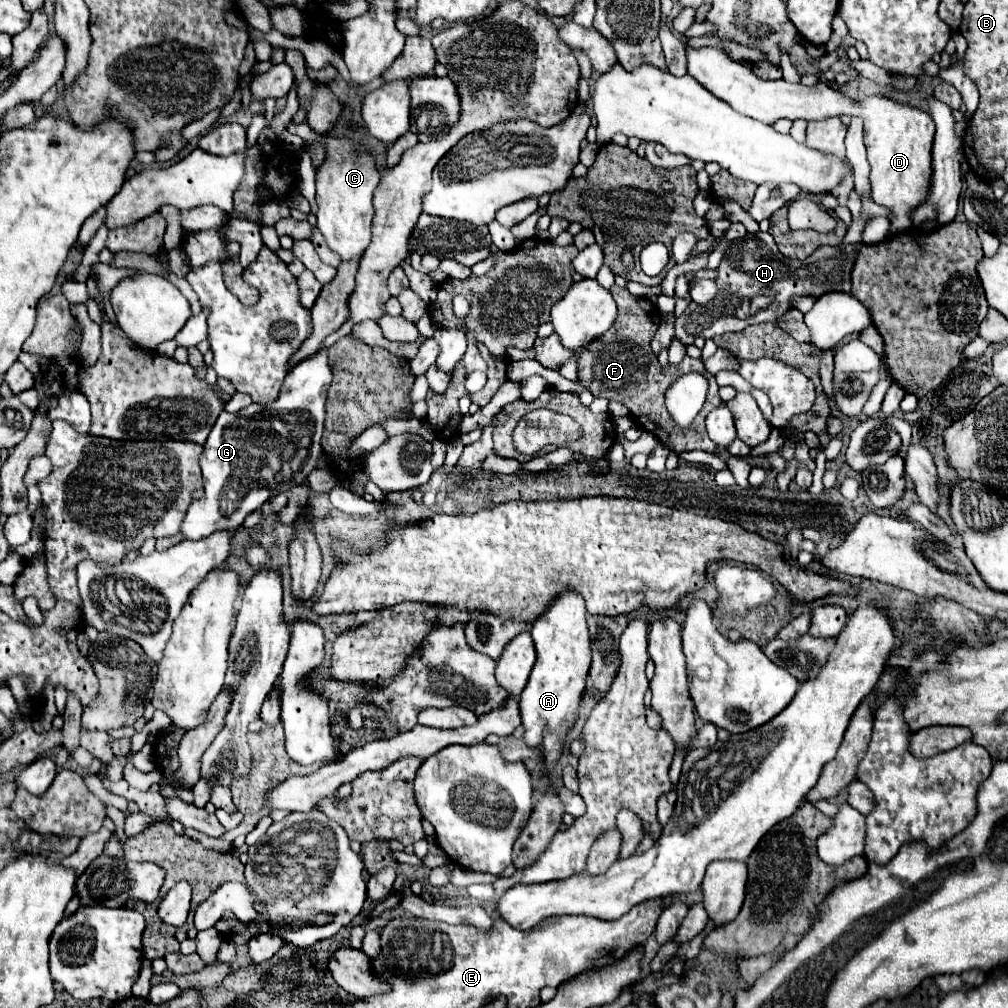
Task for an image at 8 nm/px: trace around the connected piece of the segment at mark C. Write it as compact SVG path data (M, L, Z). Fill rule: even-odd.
M346 137L328 139L328 157L316 171L316 227L326 239L326 245L340 257L340 261L360 261L370 245L372 223L372 197L380 181L380 173L374 167L372 157L360 153Z

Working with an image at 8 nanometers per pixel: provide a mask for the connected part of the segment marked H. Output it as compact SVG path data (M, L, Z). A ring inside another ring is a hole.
M748 233L742 239L730 241L724 259L716 271L716 297L706 305L690 303L682 317L676 319L674 335L684 343L692 345L696 337L714 337L728 331L742 331L750 325L776 321L790 309L792 297L812 295L822 297L830 291L850 293L850 271L856 259L856 245L816 249L812 257L804 261L792 261L784 257L770 233Z

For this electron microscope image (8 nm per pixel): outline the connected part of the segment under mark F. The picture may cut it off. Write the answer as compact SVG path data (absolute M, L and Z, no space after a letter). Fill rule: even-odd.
M614 285L610 291L614 295L614 301L618 303L618 317L616 317L614 325L602 337L598 337L586 349L582 349L580 359L578 359L578 381L582 385L586 385L594 393L594 397L606 397L606 399L616 399L616 401L624 403L630 409L634 423L638 423L638 427L642 427L644 431L654 433L674 453L680 455L680 453L692 451L692 449L716 453L718 445L708 437L706 427L704 427L704 417L708 415L708 411L722 403L719 386L716 385L714 375L706 373L706 367L700 359L690 359L688 355L682 359L682 363L666 365L662 369L654 351L650 349L650 341L660 325L658 307L652 305L648 299L634 297L628 289L622 289L618 285ZM636 347L646 347L648 353L642 351L642 355L640 355L636 351ZM622 349L630 349L630 351L622 351ZM690 371L704 373L710 381L710 389L708 389L708 397L706 397L706 403L700 411L700 415L692 423L692 429L684 431L668 417L668 411L664 407L664 391L668 389L670 381L674 381L676 375L684 375Z

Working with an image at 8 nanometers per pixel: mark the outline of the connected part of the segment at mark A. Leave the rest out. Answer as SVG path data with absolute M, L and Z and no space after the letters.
M564 589L560 595L556 595L552 599L552 605L548 605L548 609L532 623L532 631L530 631L534 645L536 645L536 665L530 673L528 685L524 687L524 691L520 695L520 713L522 713L522 725L526 729L524 739L528 741L528 745L544 745L544 759L546 759L548 769L560 757L564 739L576 721L578 705L580 705L582 693L586 689L586 677L588 677L588 669L590 669L590 661L592 661L592 649L590 649L592 639L588 633L586 615L588 615L586 605L584 605L584 599L580 597L580 593L574 589Z

